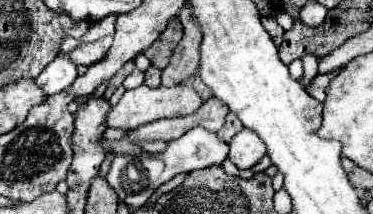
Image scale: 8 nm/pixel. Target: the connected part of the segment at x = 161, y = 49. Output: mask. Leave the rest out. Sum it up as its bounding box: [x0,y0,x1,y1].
[144,19,182,69]

